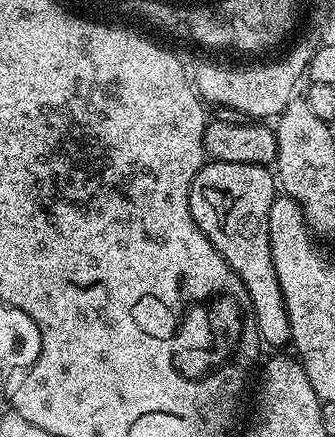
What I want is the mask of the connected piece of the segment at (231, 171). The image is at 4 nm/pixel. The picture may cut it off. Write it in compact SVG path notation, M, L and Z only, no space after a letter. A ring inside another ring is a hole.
M209 160L192 181L188 206L196 226L242 279L248 292L248 304L254 307L256 331L261 342L280 351L291 342L292 332L270 251L268 216L278 196L278 181L268 172L262 165Z

